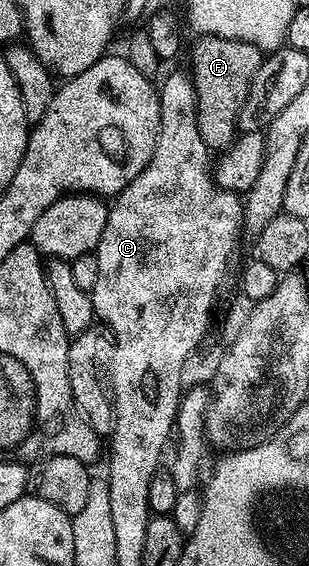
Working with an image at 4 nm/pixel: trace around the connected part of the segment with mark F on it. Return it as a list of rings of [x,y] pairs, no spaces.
[[[221,36],[195,37],[192,44],[192,70],[190,77],[196,91],[196,121],[198,130],[210,150],[223,150],[236,139],[236,115],[240,103],[248,93],[248,83],[258,70],[262,59],[260,49],[241,40]]]

